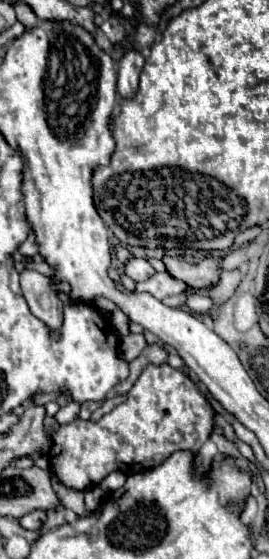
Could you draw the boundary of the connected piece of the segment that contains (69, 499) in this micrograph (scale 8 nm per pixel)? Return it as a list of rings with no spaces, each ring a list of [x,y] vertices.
[[[52,474],[52,488],[56,492],[56,496],[60,498],[60,502],[74,510],[78,516],[86,516],[86,508],[84,508],[84,494],[82,492],[76,492],[76,490],[70,490],[70,488],[64,488],[64,484],[60,484],[60,480],[56,480],[56,476]]]

